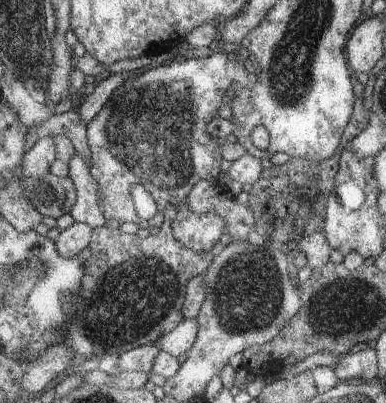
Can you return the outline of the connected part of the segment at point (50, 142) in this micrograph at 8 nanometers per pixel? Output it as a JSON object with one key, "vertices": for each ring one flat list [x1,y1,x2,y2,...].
{"vertices":[[52,135,40,136,24,157,23,177,45,176,56,159,56,142]]}

